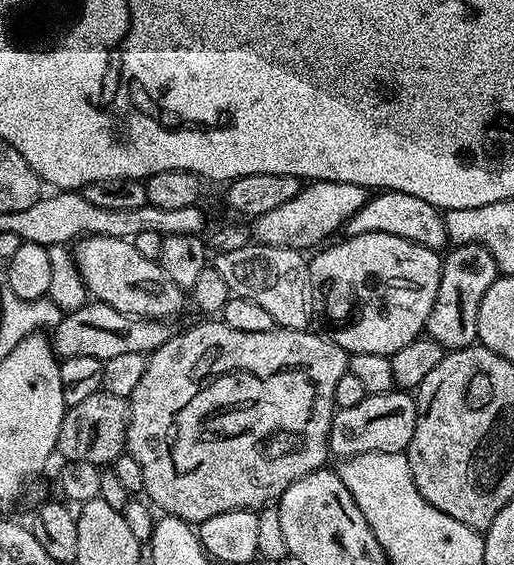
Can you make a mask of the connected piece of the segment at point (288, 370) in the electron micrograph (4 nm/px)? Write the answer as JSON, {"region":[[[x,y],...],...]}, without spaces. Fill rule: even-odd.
{"region":[[[205,318],[202,324],[189,328],[186,332],[178,331],[163,346],[159,346],[154,352],[148,353],[143,370],[143,378],[139,378],[139,386],[127,398],[129,405],[129,425],[125,431],[125,447],[127,454],[139,462],[143,469],[144,495],[148,503],[154,509],[160,510],[166,516],[174,516],[180,520],[186,520],[194,526],[203,523],[207,518],[215,518],[215,514],[227,514],[227,510],[239,510],[248,508],[260,510],[266,505],[272,505],[280,501],[281,496],[299,478],[311,474],[316,468],[326,467],[330,459],[329,431],[335,411],[335,386],[339,378],[349,370],[350,353],[345,352],[332,336],[322,334],[314,330],[291,330],[290,328],[278,328],[263,330],[259,334],[247,334],[247,330],[235,330],[225,324],[221,318]],[[311,408],[311,422],[307,422],[307,438],[281,438],[283,432],[301,432],[303,430],[303,418],[305,412]]]}

